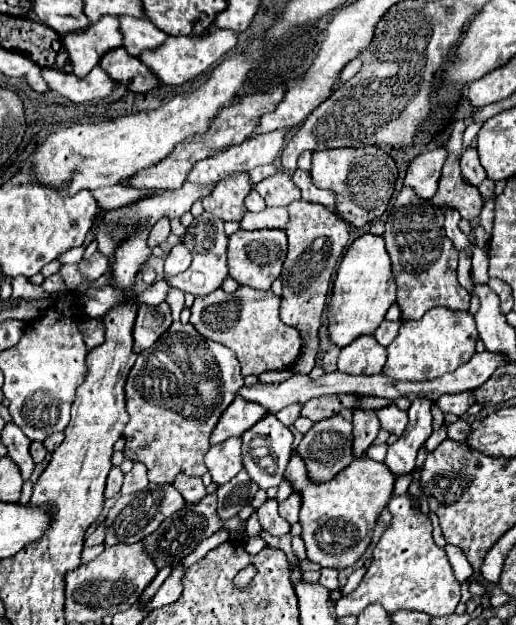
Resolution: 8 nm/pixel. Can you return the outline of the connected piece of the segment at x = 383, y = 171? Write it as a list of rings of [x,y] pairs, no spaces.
[[[377,146],[367,148],[339,148],[339,150],[315,150],[311,166],[313,184],[329,188],[337,194],[335,210],[349,224],[361,228],[367,222],[377,220],[393,196],[393,182],[397,180],[397,166],[393,158]]]

